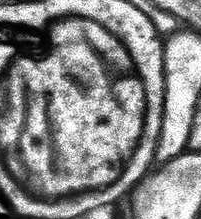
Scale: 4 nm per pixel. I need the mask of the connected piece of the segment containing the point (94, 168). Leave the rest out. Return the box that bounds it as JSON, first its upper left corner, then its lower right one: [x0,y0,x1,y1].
[20,19,144,198]

